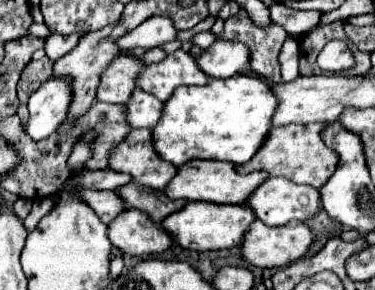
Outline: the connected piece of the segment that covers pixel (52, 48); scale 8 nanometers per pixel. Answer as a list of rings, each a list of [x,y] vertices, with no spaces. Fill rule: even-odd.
[[[54,33],[54,35],[50,35],[48,39],[46,39],[46,55],[52,59],[52,61],[56,61],[56,59],[60,59],[62,55],[66,55],[66,53],[70,53],[76,45],[78,45],[78,41],[80,41],[80,33],[72,33],[72,35],[58,35],[58,33]]]

